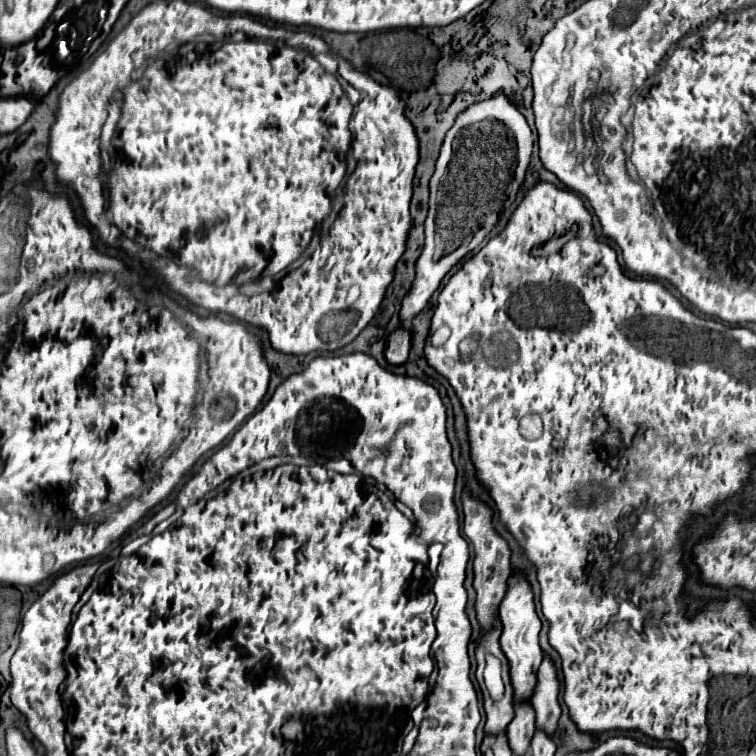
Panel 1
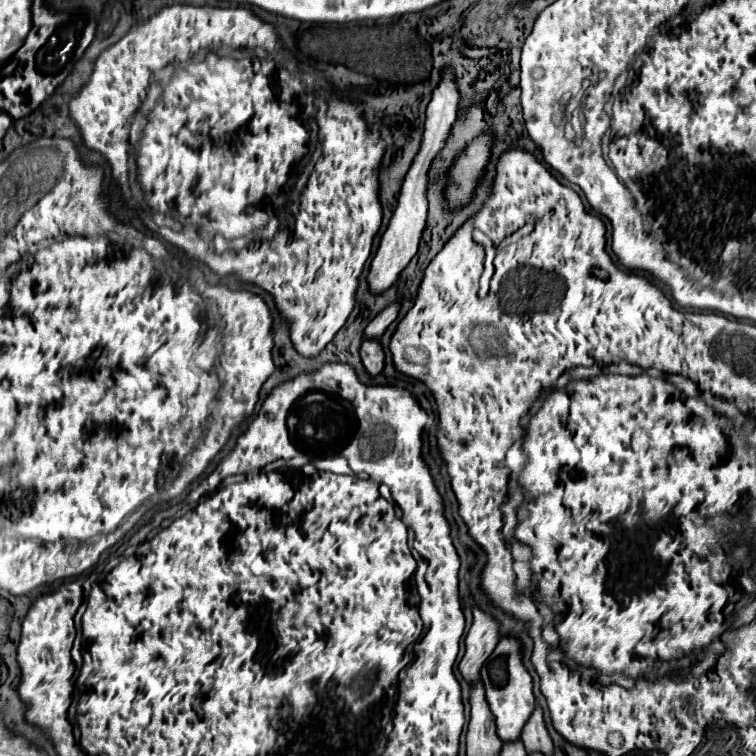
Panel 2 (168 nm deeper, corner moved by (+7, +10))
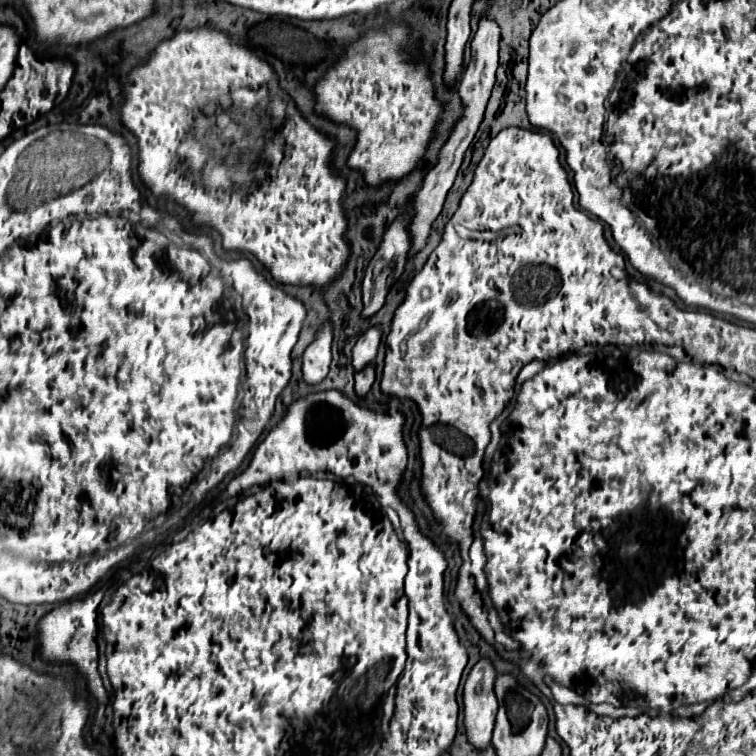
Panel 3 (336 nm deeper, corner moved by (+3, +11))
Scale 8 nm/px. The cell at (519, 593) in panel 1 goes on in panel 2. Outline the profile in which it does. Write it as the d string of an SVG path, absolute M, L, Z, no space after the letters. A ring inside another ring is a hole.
M500 637L492 657L484 663L482 679L486 685L486 699L490 703L492 715L496 717L498 735L502 741L514 741L520 737L524 723L528 721L534 709L534 693L532 693L532 675L524 665L522 643L514 637Z

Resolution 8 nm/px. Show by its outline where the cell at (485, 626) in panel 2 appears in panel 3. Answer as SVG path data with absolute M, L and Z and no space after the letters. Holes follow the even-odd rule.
M480 660L464 686L464 726L468 742L478 750L492 746L492 728L496 724L496 672L488 660Z

